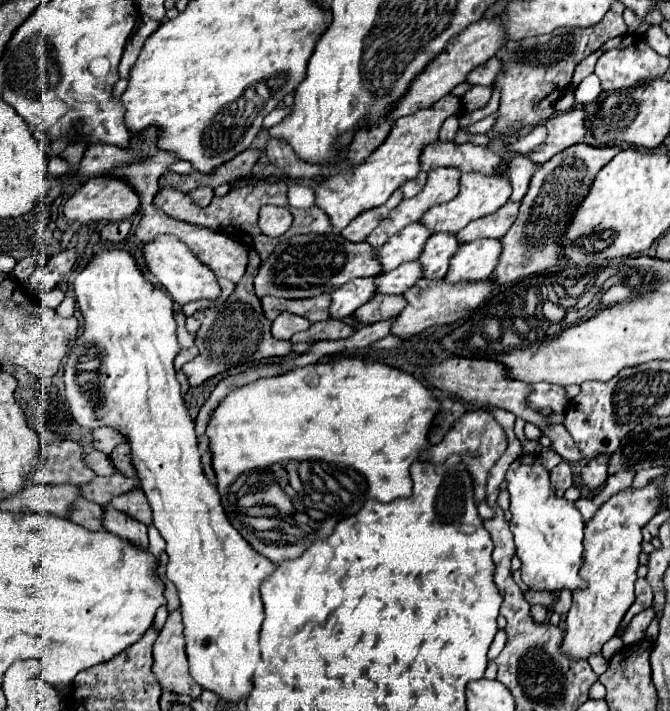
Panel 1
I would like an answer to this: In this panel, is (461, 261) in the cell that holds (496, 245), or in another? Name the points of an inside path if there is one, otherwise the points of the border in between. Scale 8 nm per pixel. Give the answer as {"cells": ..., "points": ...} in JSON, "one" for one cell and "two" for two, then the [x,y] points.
{"cells":"one","points":[[469,256]]}

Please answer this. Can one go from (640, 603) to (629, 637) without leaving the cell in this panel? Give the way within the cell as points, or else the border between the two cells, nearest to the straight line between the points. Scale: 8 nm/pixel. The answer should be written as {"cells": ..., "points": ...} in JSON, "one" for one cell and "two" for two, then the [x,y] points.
{"cells":"two","points":[[624,626],[627,626],[636,614],[652,607]]}

